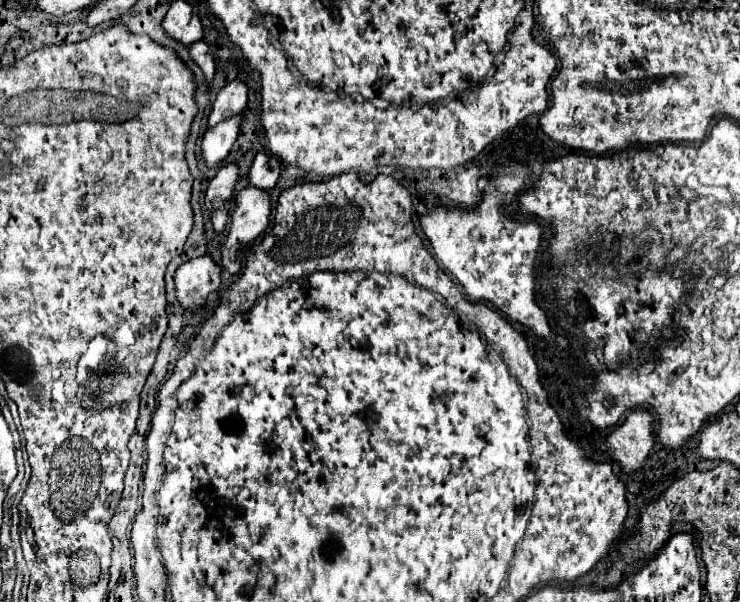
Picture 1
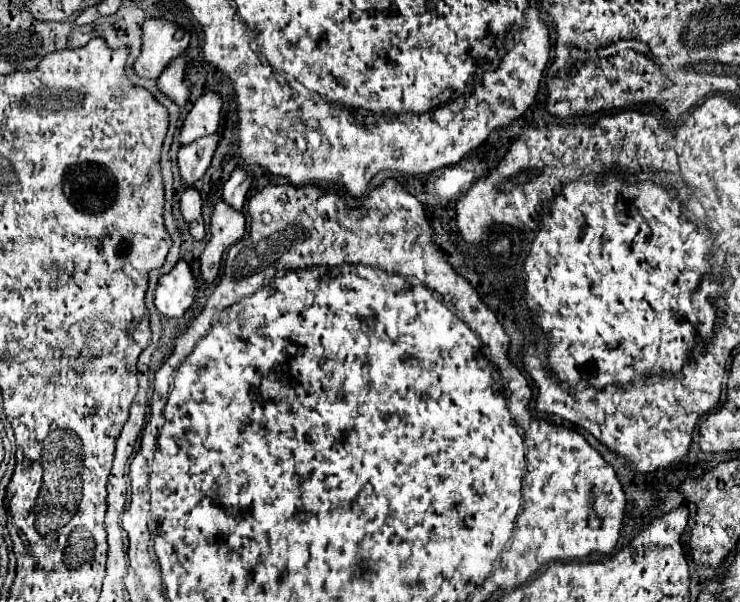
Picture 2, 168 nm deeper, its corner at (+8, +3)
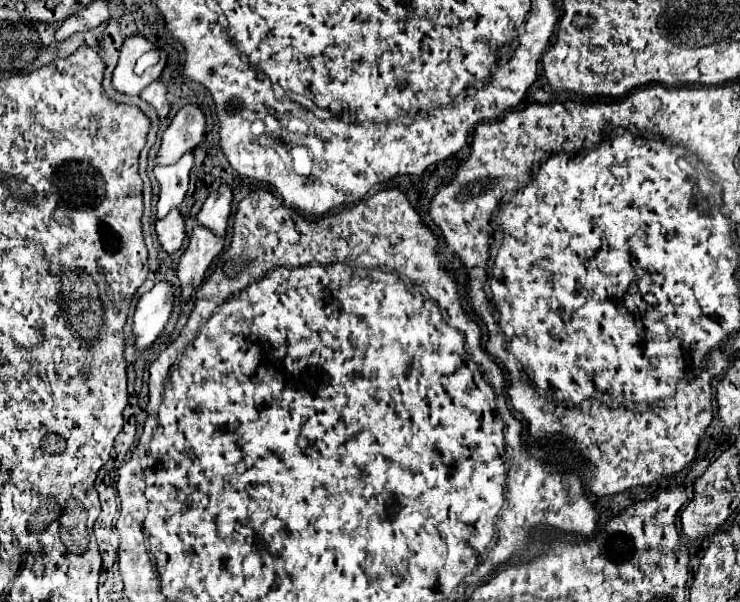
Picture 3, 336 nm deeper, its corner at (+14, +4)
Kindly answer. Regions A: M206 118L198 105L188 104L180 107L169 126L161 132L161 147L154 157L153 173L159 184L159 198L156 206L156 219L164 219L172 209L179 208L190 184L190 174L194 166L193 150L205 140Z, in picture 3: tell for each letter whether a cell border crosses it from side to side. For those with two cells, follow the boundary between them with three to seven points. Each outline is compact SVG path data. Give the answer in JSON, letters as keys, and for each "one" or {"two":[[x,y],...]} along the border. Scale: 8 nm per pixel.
{"A":{"two":[[192,150],[185,152],[172,164],[162,165],[158,163],[155,166]]}}

